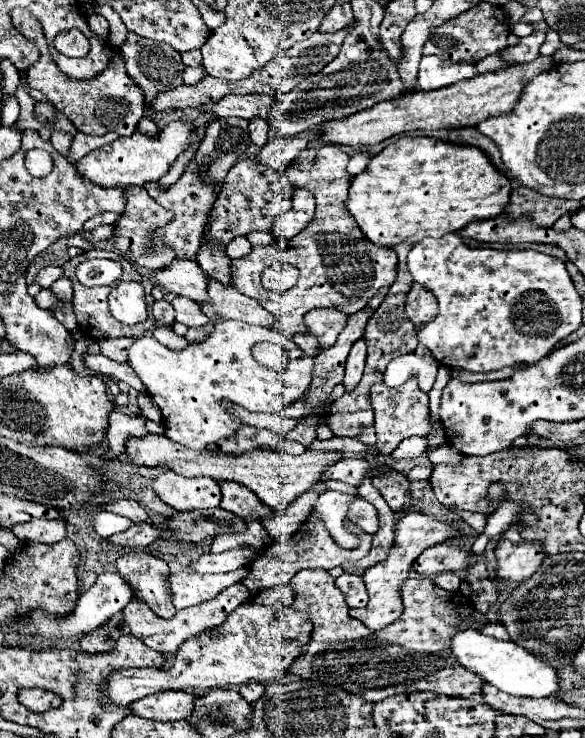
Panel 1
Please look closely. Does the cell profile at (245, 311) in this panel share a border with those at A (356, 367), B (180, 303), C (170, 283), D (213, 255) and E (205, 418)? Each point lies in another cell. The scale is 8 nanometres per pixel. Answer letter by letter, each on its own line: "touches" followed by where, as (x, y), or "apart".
A: apart
B: touches (203, 311)
C: touches (206, 291)
D: touches (218, 281)
E: touches (244, 322)

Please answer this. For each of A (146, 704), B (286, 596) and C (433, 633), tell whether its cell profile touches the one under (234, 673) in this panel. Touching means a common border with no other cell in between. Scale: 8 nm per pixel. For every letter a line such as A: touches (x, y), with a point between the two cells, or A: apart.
A: touches (156, 692)
B: touches (270, 605)
C: touches (307, 640)

